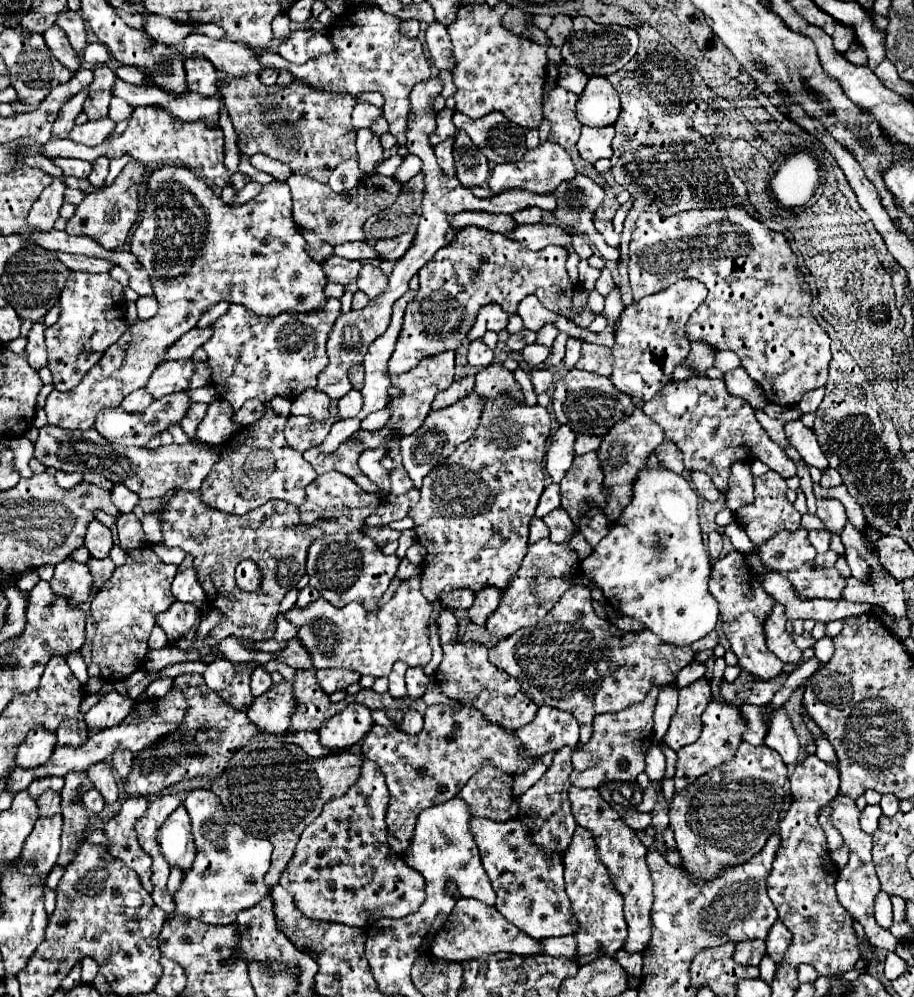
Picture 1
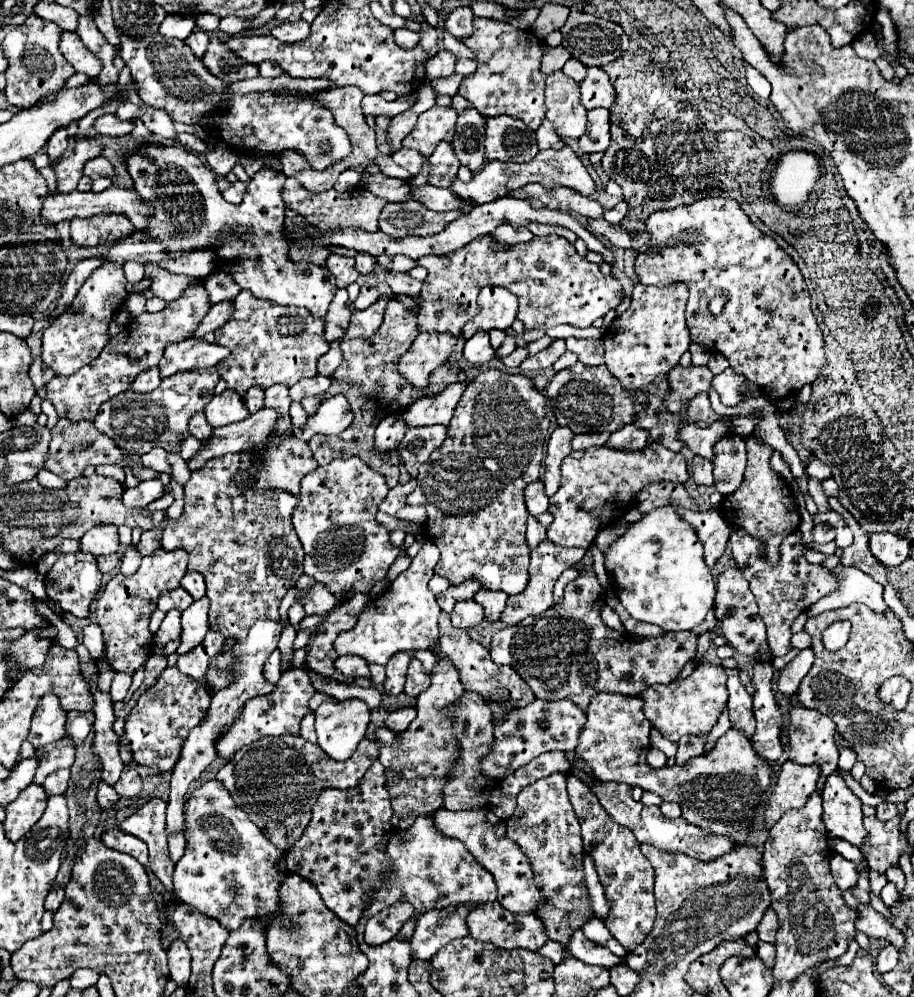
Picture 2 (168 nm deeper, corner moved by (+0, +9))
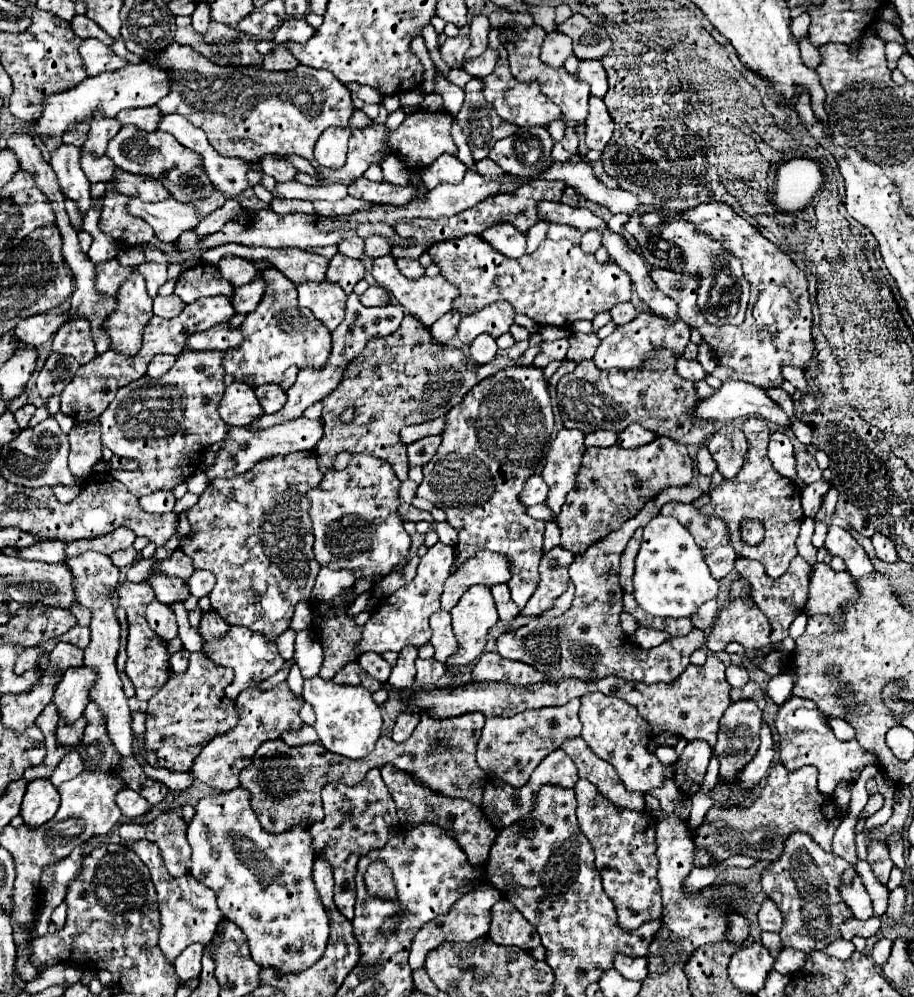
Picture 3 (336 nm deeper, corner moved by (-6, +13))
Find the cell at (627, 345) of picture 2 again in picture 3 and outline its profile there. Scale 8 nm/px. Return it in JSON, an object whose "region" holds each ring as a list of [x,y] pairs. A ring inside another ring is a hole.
{"region":[[[640,312],[632,322],[616,326],[616,330],[600,342],[598,352],[594,354],[594,362],[600,370],[634,370],[642,368],[648,354],[654,350],[672,350],[676,356],[684,354],[686,344],[690,342],[690,326],[682,320],[676,320],[676,324],[670,324],[670,320],[662,320],[662,316],[654,316],[652,312]]]}

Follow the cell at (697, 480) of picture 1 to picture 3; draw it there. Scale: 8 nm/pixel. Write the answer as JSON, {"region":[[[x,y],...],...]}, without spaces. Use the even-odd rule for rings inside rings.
{"region":[[[700,446],[698,454],[696,454],[696,466],[698,466],[698,472],[704,476],[712,476],[716,472],[716,464],[706,446]]]}

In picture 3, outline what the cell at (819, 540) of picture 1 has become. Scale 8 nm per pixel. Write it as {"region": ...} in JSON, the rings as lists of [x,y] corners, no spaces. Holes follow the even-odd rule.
{"region":[[[830,526],[828,534],[826,534],[826,542],[824,546],[828,548],[828,552],[832,556],[842,556],[846,562],[846,570],[854,576],[854,578],[862,578],[870,572],[874,572],[874,566],[870,562],[870,558],[866,556],[864,548],[850,536],[850,532],[846,532],[840,526]]]}

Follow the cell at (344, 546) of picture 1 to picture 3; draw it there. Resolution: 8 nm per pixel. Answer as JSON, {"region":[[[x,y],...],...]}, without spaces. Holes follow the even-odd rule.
{"region":[[[354,454],[350,464],[344,470],[326,470],[322,482],[316,488],[310,488],[310,518],[314,530],[314,556],[322,568],[332,570],[348,570],[356,578],[374,576],[374,574],[390,574],[400,562],[408,558],[410,536],[406,534],[402,520],[398,518],[398,488],[400,480],[394,476],[390,464],[366,456]]]}

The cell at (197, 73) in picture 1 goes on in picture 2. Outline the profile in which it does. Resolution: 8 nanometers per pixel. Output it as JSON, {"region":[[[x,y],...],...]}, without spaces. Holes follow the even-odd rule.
{"region":[[[194,30],[194,32],[186,38],[186,44],[192,48],[194,56],[202,58],[202,56],[204,56],[204,52],[206,52],[208,40],[210,40],[210,34],[208,34],[208,32],[204,32],[204,30]]]}

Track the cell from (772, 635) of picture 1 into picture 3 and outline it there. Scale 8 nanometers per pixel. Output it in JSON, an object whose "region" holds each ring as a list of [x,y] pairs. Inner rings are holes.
{"region":[[[738,556],[736,558],[736,570],[742,578],[746,578],[750,584],[752,584],[752,600],[758,604],[758,608],[766,614],[766,618],[770,620],[770,626],[772,626],[772,636],[770,640],[774,644],[780,644],[786,636],[788,636],[788,626],[792,624],[792,620],[804,612],[804,606],[806,606],[806,598],[808,598],[808,582],[810,582],[810,572],[812,572],[812,566],[802,558],[802,556],[796,556],[792,562],[790,562],[790,568],[780,576],[780,578],[770,578],[766,576],[762,564],[756,564],[756,560],[750,560],[750,558],[744,558],[744,556]]]}

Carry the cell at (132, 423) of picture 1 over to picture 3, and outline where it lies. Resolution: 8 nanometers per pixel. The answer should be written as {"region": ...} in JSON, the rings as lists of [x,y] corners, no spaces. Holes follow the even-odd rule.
{"region":[[[182,352],[170,372],[158,380],[142,378],[126,388],[120,388],[116,398],[110,402],[106,412],[102,412],[100,432],[102,444],[114,454],[124,458],[136,458],[140,468],[135,471],[110,471],[110,475],[120,480],[134,496],[144,496],[154,490],[174,490],[176,484],[192,476],[202,460],[202,450],[222,440],[228,426],[218,416],[218,402],[224,394],[224,372],[222,372],[222,352]]]}

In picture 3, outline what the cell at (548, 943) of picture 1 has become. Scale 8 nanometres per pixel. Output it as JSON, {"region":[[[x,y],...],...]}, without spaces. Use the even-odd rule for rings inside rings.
{"region":[[[618,954],[616,958],[614,958],[614,968],[622,974],[622,976],[626,976],[626,978],[630,978],[630,980],[644,980],[646,978],[646,974],[648,974],[648,962],[646,962],[646,958],[634,958],[634,956],[622,956],[622,954]]]}

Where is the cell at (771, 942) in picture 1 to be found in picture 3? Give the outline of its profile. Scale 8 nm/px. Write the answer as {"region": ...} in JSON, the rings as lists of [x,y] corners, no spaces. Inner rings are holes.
{"region":[[[766,898],[762,902],[760,912],[758,912],[758,922],[760,922],[762,930],[780,932],[780,928],[782,928],[782,914],[780,914],[780,910],[776,908],[776,904],[770,898]]]}

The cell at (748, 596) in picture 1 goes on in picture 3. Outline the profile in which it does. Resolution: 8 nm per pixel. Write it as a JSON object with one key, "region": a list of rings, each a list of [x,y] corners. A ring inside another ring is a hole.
{"region":[[[736,578],[730,586],[730,596],[728,598],[730,600],[736,600],[736,598],[744,600],[746,596],[750,596],[750,584],[746,584],[746,580],[742,580],[742,578]]]}

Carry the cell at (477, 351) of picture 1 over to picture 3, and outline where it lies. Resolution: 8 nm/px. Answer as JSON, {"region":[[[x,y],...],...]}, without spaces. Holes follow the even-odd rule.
{"region":[[[486,334],[478,336],[470,344],[470,354],[472,354],[472,358],[474,358],[476,364],[488,364],[496,356],[496,352],[498,352],[498,346],[496,346],[494,338],[486,336]]]}

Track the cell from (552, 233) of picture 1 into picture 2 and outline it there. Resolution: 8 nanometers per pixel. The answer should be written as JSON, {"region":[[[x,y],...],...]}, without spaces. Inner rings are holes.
{"region":[[[502,224],[500,228],[496,228],[496,232],[492,232],[492,240],[508,248],[508,246],[532,240],[532,234],[528,228],[508,228],[508,224]]]}

